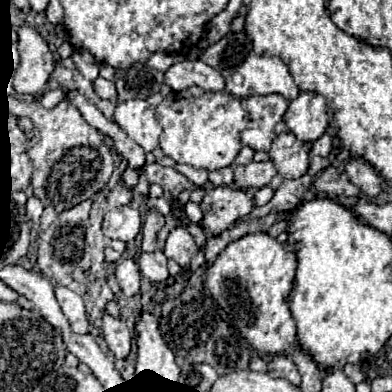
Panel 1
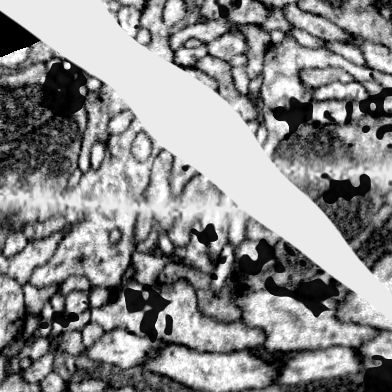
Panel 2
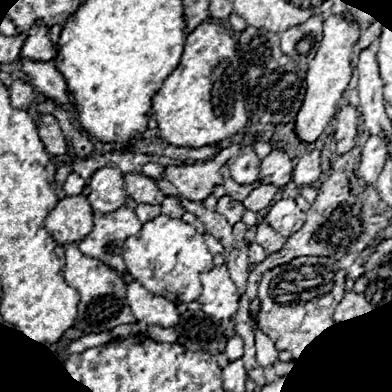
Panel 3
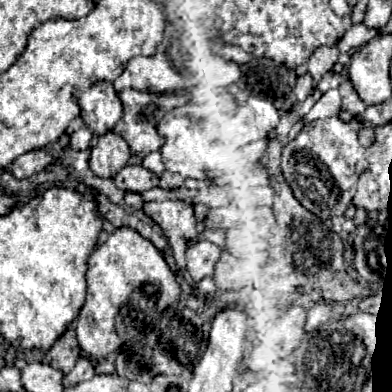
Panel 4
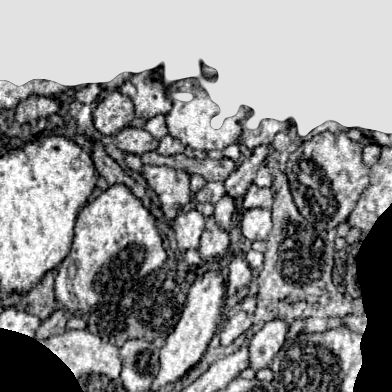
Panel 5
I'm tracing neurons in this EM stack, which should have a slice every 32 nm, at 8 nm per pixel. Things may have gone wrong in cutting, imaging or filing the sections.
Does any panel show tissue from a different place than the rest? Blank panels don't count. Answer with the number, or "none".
2

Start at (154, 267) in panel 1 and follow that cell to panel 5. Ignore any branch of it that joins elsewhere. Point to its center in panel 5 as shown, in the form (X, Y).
(214, 242)

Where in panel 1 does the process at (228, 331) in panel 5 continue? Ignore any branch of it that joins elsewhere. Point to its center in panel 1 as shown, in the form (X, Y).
(118, 339)

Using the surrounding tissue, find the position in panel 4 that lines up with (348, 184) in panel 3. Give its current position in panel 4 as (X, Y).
(287, 288)

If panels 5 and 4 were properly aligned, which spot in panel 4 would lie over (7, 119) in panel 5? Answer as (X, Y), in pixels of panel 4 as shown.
(5, 176)

